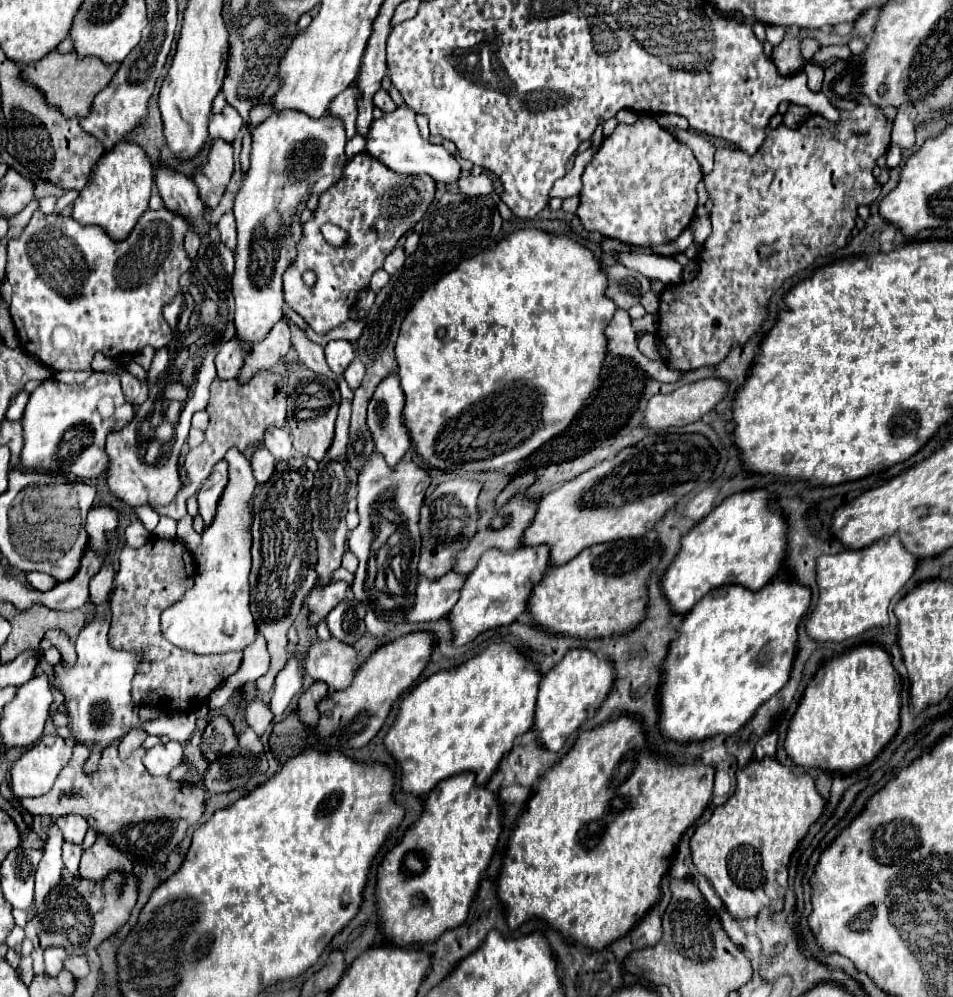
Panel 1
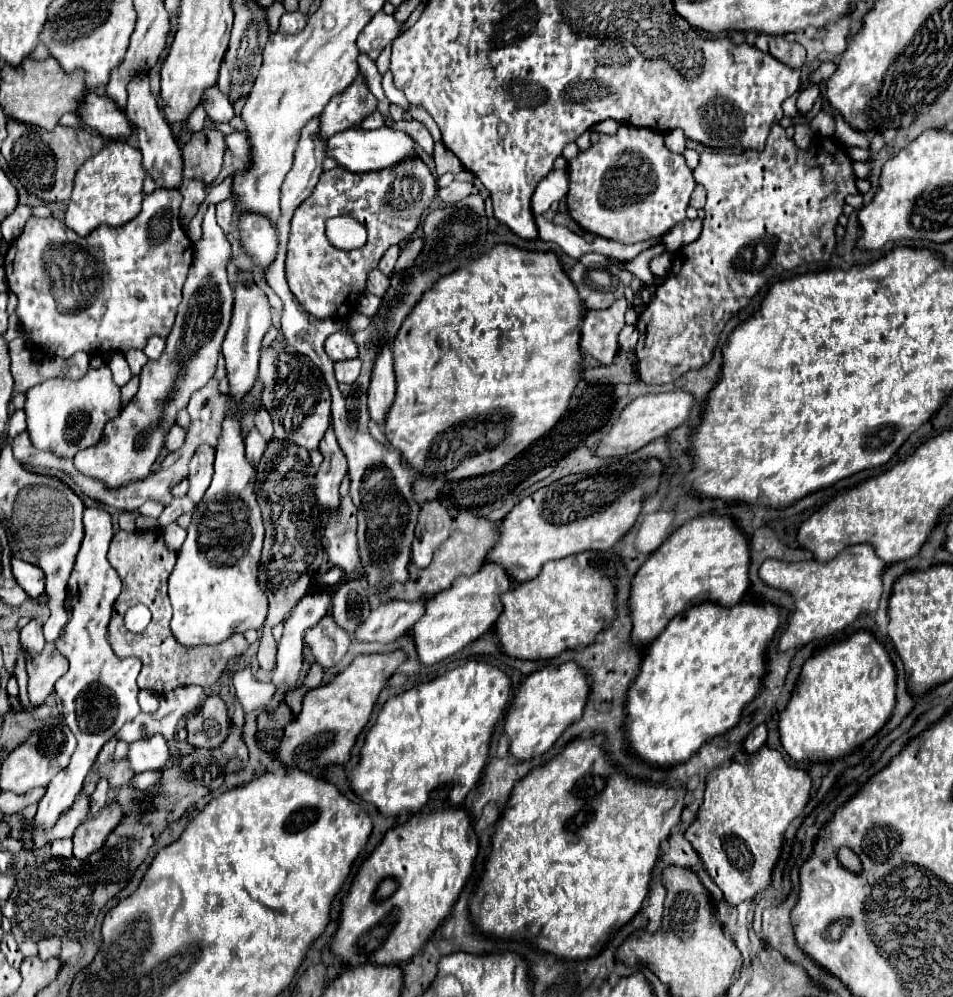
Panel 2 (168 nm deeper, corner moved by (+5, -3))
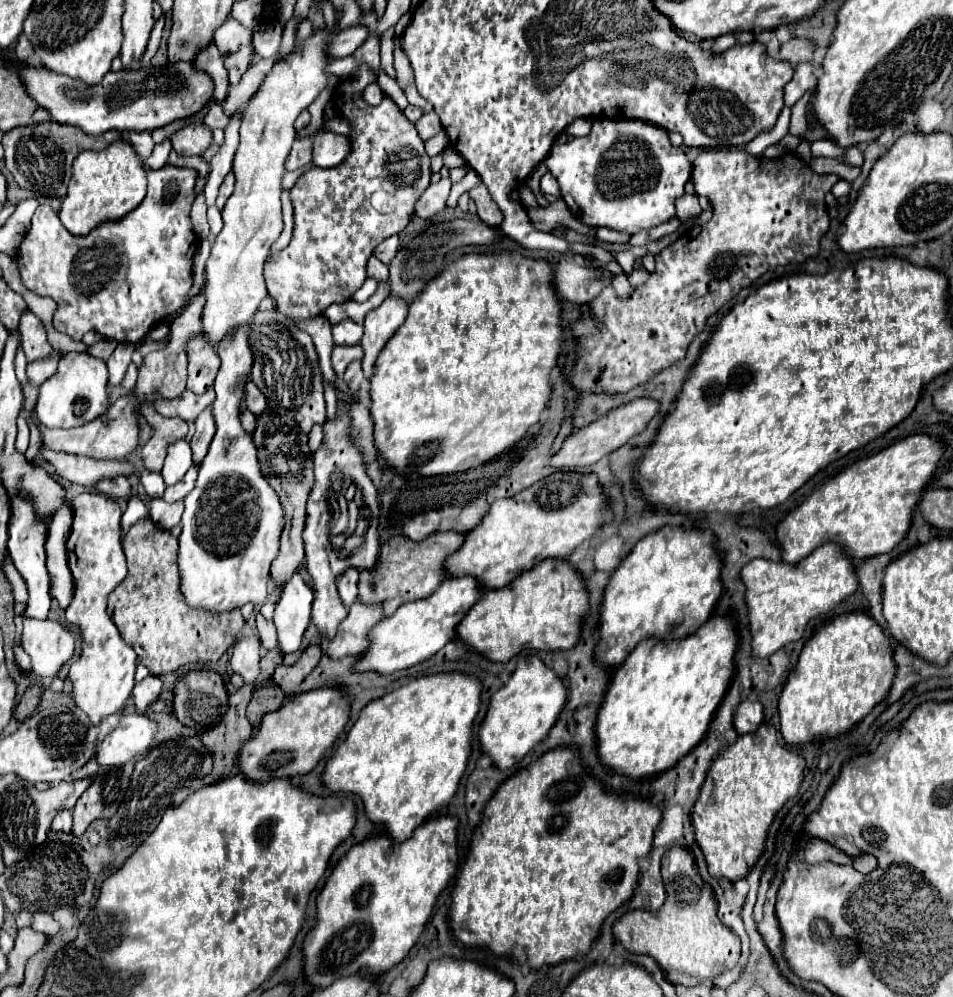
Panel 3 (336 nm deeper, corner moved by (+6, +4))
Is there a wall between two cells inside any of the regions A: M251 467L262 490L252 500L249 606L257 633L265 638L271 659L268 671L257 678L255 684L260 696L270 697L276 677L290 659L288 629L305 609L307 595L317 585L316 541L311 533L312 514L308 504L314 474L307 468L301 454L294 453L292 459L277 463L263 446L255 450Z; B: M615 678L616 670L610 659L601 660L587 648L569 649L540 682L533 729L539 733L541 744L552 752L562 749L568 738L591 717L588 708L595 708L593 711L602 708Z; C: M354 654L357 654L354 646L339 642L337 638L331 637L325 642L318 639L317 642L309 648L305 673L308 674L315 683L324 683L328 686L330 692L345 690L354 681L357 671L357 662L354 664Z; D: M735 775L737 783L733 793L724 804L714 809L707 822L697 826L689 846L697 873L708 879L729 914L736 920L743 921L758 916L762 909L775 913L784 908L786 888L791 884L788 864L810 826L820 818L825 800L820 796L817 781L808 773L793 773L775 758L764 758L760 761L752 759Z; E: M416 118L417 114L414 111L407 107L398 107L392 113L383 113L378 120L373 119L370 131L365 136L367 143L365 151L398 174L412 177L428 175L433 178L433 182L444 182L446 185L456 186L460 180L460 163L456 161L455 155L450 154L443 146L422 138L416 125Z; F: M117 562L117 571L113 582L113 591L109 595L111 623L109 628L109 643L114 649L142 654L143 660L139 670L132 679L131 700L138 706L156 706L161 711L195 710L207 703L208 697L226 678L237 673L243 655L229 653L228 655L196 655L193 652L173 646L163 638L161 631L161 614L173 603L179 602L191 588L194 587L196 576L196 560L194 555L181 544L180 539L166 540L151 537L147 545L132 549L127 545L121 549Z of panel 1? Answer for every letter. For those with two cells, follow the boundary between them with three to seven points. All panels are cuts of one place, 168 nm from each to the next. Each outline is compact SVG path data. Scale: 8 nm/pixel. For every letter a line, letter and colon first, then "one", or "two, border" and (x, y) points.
A: two, border (277, 463), (271, 478), (262, 486)
B: one
C: one
D: one
E: one
F: one

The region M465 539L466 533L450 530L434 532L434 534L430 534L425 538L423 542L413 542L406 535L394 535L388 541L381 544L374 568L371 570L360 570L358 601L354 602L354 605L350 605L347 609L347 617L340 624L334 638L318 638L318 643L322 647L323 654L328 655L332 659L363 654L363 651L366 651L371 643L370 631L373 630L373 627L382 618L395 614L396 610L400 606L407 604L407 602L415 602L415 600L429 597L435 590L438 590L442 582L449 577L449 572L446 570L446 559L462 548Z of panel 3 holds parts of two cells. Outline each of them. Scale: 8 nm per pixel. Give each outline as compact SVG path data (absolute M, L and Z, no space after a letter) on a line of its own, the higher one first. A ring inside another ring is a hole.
M454 530L434 532L423 542L413 542L406 535L394 535L381 544L374 568L360 570L358 601L383 605L384 617L388 617L407 602L429 597L449 577L446 559L462 548L465 539L466 533Z
M354 602L347 609L347 617L340 624L334 638L318 638L323 654L332 659L363 654L370 646L370 631L384 617L383 605Z

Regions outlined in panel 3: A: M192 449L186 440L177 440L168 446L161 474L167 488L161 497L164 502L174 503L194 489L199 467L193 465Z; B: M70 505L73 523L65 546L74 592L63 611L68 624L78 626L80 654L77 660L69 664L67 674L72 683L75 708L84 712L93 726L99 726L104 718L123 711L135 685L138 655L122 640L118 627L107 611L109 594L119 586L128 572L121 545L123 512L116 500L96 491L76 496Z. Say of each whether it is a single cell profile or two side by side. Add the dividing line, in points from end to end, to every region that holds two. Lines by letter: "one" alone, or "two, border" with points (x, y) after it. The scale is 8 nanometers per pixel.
A: two, border (193, 465), (177, 482), (167, 485)
B: one

